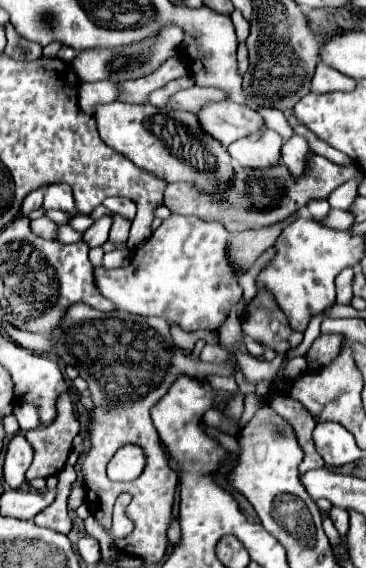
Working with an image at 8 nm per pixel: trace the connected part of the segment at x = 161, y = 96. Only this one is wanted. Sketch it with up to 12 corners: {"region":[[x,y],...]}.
{"region":[[189,75],[157,89],[149,101],[153,105],[167,105],[169,99],[193,85]]}

